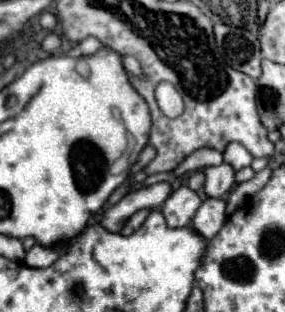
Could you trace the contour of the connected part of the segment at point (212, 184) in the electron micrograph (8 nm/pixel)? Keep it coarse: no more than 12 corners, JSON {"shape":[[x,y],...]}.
{"shape":[[231,164],[203,170],[205,192],[211,198],[225,198],[235,184]]}

